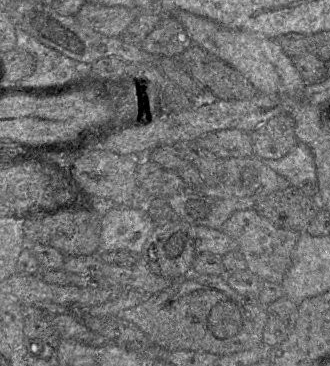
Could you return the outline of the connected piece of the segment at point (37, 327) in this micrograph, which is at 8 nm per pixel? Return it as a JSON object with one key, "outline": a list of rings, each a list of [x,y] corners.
{"outline":[[[22,305],[24,334],[27,340],[38,341],[38,346],[49,345],[57,349],[60,334],[54,324],[54,316],[33,305]]]}

